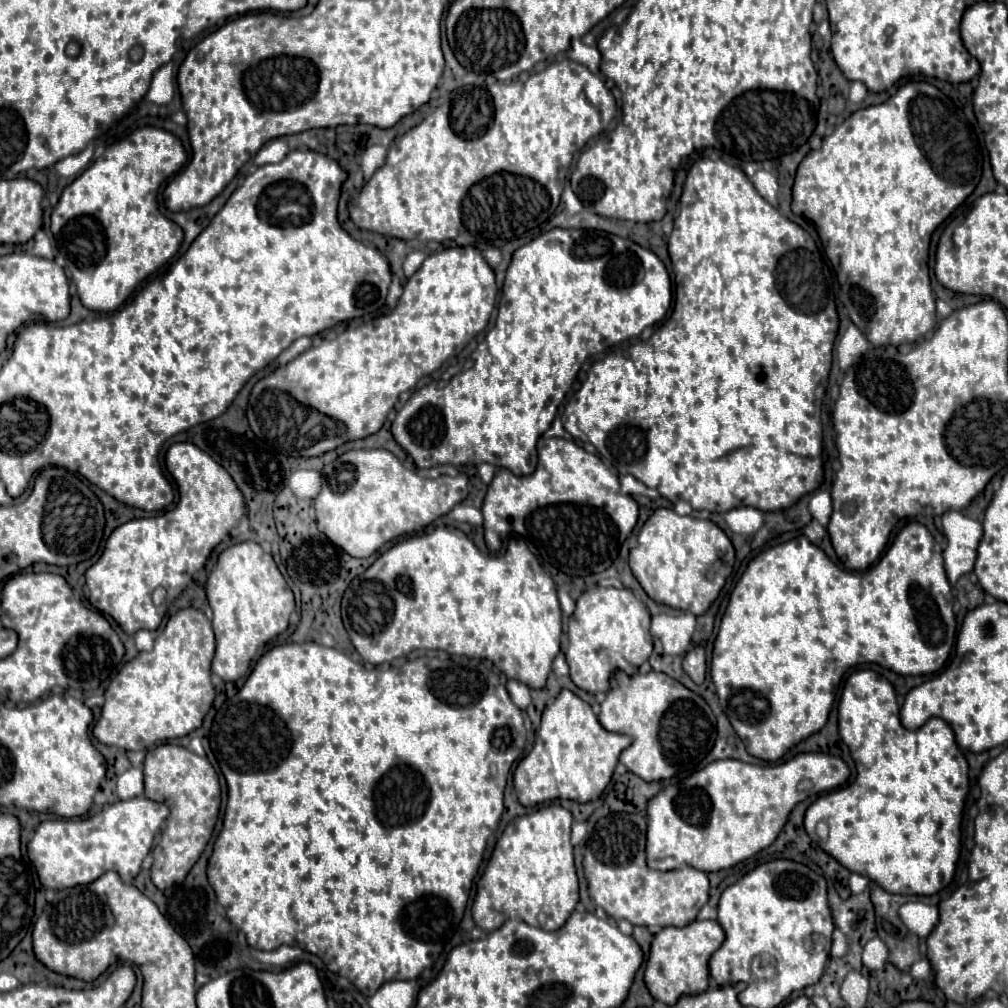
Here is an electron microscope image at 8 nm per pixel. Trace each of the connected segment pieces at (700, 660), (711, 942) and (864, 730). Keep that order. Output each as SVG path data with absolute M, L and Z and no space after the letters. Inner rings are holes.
M693 646L683 656L683 670L695 684L703 684L703 680L705 680L705 650L701 646Z
M693 920L683 928L667 926L653 934L651 952L645 966L645 986L649 994L663 1002L675 1004L683 994L701 994L709 986L709 958L723 944L725 932L715 920Z
M873 670L853 672L843 686L839 702L839 734L849 746L857 766L855 782L819 796L805 812L807 834L847 870L863 874L893 894L929 896L945 888L959 858L961 812L969 792L969 766L959 750L953 730L941 718L927 720L919 730L907 730L899 722L899 708L893 686ZM825 820L829 838L821 842L815 834L817 822Z

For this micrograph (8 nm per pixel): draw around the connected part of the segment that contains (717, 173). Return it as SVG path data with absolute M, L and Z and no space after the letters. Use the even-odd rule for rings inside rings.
M697 160L687 172L683 194L679 200L679 214L669 236L669 256L675 274L675 306L667 322L663 322L647 342L629 346L627 356L613 352L595 362L581 388L569 398L561 414L565 430L575 438L585 438L597 448L603 460L619 474L633 474L649 488L657 488L667 500L687 500L695 510L709 510L725 514L739 506L753 506L759 510L783 510L797 502L803 494L813 492L823 480L823 446L821 446L821 398L833 358L833 340L839 318L833 294L825 280L825 262L817 250L815 240L799 224L787 220L765 198L757 194L743 170L725 164L723 160Z

